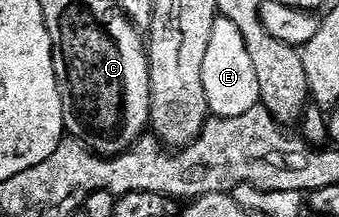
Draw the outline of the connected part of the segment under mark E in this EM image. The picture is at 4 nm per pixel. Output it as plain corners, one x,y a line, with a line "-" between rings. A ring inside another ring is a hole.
218,16
209,35
209,48
205,50
205,67
201,71
205,83
205,99
208,110
217,117
236,117
260,104
257,87
257,71
249,51
245,51
245,39
237,31
237,23
225,16

